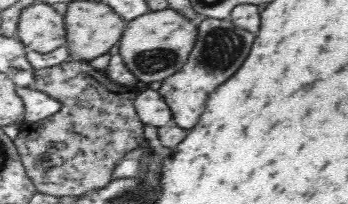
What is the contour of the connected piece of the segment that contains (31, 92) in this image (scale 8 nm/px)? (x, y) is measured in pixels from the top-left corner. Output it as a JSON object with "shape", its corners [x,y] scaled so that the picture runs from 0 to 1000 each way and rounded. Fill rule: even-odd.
{"shape":[[[46,422],[46,451],[72,510],[72,598],[112,598],[112,588],[170,549],[178,520],[175,500],[92,426]]]}

